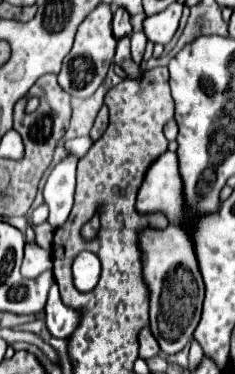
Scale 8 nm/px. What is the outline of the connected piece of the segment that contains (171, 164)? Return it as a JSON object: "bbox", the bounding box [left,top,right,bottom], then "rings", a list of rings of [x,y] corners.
{"bbox":[136,152,186,222],"rings":[[[162,152],[158,160],[150,164],[136,194],[136,208],[140,212],[160,210],[168,214],[170,222],[186,222],[182,178],[174,152]]]}

